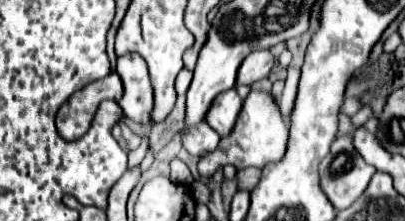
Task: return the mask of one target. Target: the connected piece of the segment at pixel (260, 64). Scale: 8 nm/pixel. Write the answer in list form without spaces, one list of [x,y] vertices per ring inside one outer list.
[[[255,50],[251,52],[241,68],[239,68],[239,74],[237,74],[237,84],[247,84],[251,86],[253,82],[261,80],[261,78],[267,78],[271,68],[273,68],[273,54],[271,50]]]

